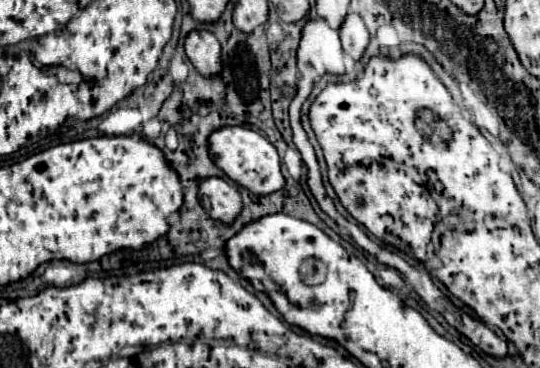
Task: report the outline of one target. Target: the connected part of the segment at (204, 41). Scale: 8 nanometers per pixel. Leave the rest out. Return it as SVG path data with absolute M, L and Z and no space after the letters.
M192 31L184 43L186 55L190 63L198 69L202 77L220 75L222 69L222 55L220 43L210 31Z

